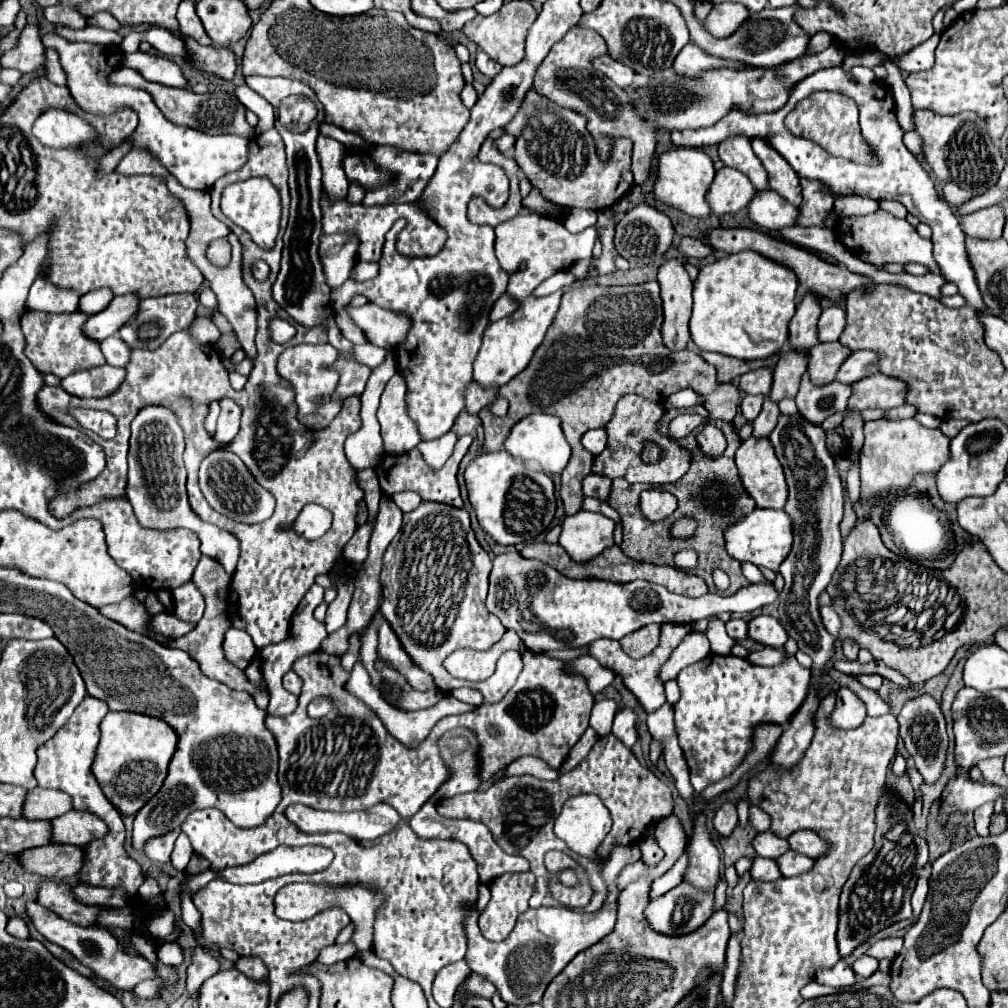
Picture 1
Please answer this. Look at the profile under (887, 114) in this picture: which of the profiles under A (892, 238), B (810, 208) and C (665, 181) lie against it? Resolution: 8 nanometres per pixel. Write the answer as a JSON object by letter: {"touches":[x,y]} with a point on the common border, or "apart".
{"A":{"touches":[933,256]},"B":{"touches":[820,182]},"C":{"touches":[689,147]}}

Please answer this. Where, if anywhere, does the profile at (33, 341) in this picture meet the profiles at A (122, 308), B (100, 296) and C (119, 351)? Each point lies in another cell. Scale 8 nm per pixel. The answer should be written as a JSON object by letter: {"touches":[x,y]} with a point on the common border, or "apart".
{"A":{"touches":[86,335]},"B":{"touches":[83,312]},"C":{"touches":[103,353]}}

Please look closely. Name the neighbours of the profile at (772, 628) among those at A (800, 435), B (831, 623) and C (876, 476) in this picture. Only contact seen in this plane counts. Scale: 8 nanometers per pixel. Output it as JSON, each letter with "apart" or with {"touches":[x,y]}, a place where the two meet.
{"A":{"touches":[782,626]},"B":"apart","C":"apart"}

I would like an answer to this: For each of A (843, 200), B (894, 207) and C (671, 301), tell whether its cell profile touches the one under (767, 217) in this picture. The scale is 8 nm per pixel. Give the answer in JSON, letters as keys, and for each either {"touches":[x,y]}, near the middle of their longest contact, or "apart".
{"A":"apart","B":"apart","C":"apart"}

